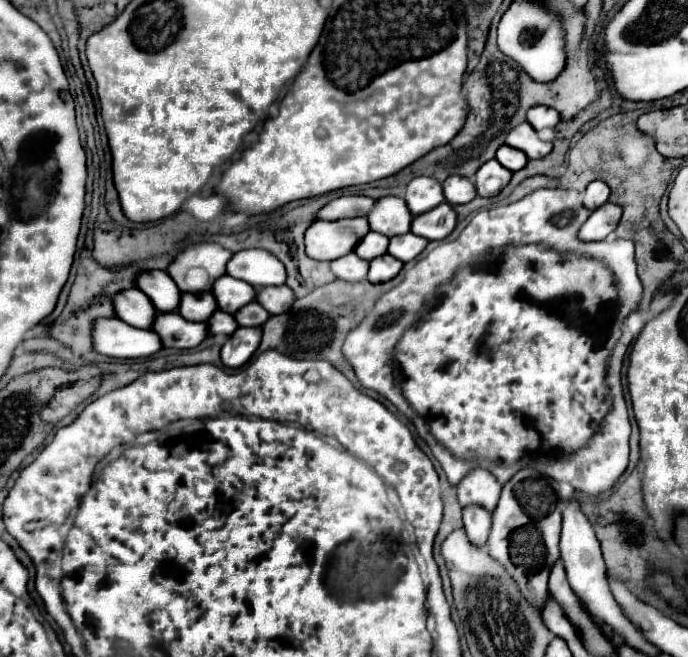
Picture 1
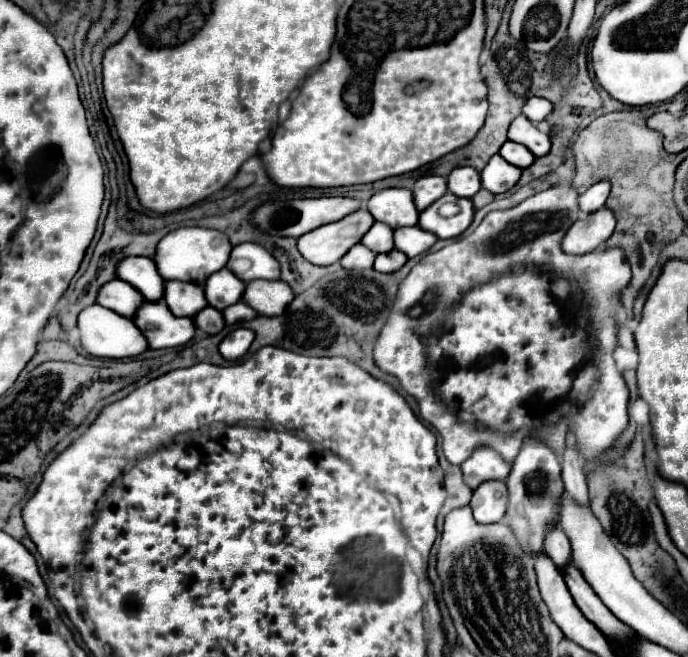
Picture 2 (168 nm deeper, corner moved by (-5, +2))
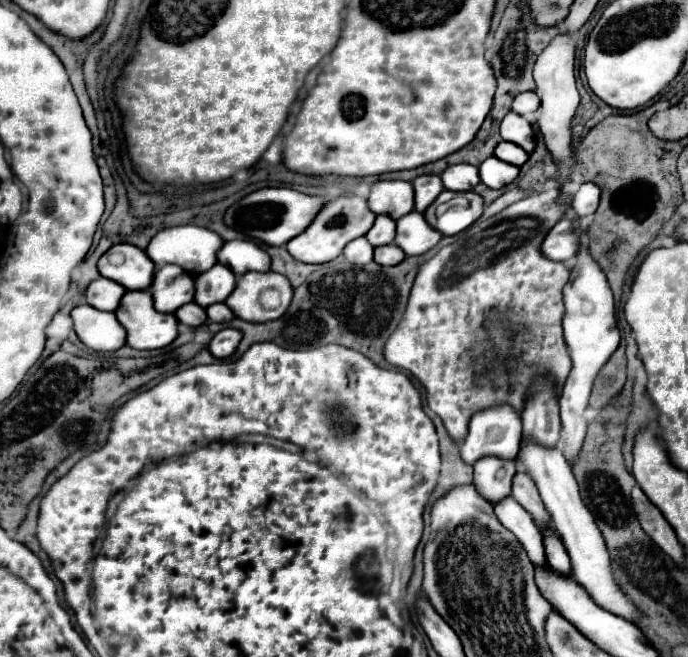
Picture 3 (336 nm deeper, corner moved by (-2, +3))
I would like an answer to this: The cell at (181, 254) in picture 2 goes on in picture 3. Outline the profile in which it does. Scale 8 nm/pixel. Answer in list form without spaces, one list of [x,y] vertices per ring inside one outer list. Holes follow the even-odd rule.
[[[179,225],[179,227],[169,227],[159,231],[149,247],[145,249],[145,253],[149,255],[149,259],[155,263],[155,267],[163,267],[169,263],[175,263],[179,267],[183,267],[183,271],[187,271],[189,275],[199,275],[203,271],[209,271],[213,267],[215,259],[215,251],[219,251],[219,247],[223,245],[223,239],[205,227],[197,227],[197,225]]]

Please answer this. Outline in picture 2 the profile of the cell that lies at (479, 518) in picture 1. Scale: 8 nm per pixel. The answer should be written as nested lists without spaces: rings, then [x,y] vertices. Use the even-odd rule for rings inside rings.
[[[486,480],[486,484],[480,484],[474,490],[474,496],[470,500],[474,518],[480,524],[494,524],[500,522],[506,514],[506,482],[504,480]]]

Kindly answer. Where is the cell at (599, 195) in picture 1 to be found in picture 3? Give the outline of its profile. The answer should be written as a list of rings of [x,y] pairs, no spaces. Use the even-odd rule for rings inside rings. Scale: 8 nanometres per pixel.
[[[583,183],[573,195],[573,209],[579,217],[593,215],[599,207],[599,187],[595,183]]]

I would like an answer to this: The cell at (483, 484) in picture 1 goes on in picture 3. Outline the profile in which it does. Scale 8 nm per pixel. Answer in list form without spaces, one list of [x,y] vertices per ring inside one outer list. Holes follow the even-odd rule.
[[[493,407],[473,415],[469,433],[461,445],[461,459],[473,465],[477,459],[497,455],[515,459],[521,443],[521,417],[511,407]]]

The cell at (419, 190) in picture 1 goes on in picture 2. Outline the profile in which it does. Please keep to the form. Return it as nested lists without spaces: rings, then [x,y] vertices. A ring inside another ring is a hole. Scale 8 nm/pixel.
[[[422,176],[414,184],[414,202],[418,212],[426,210],[432,202],[436,202],[440,196],[448,192],[446,180],[442,176]]]

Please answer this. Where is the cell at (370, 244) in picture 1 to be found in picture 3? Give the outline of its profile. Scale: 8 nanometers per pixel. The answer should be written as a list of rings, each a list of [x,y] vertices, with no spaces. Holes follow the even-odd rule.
[[[379,215],[365,237],[373,247],[389,245],[395,239],[395,221],[387,219],[387,215]]]

